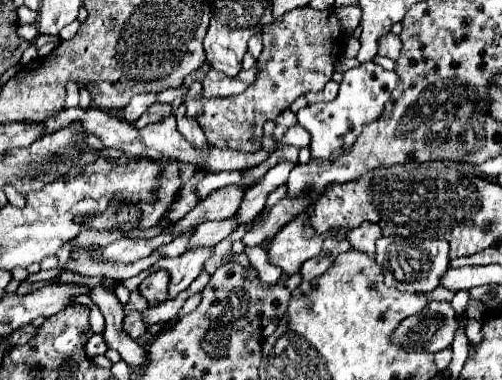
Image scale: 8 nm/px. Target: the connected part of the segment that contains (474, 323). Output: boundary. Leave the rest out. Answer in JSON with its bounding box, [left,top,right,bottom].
[467,320,481,344]

